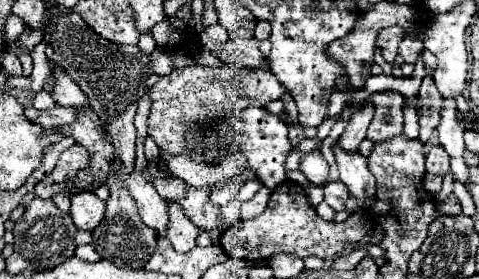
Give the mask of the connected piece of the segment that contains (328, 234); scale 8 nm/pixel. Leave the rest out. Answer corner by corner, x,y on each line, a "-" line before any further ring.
285,180
273,190
267,210
263,214
251,220
237,220
231,228
223,232
221,246
227,256
249,262
267,260
277,252
289,252
299,258
317,256
323,260
331,260
345,250
345,240
357,242
369,230
371,230
371,218
367,212
355,212
341,224
323,222
311,208
305,190
299,184

